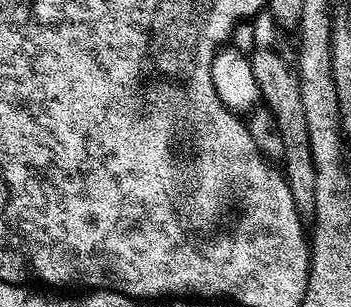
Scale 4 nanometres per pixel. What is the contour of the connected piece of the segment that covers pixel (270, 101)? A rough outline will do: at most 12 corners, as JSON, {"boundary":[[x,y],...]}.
{"boundary":[[256,43],[262,103],[275,115],[300,212],[315,210],[315,171],[296,65]]}

